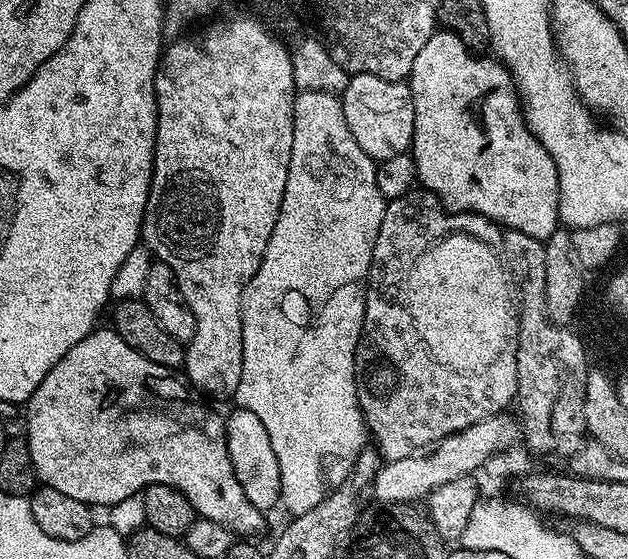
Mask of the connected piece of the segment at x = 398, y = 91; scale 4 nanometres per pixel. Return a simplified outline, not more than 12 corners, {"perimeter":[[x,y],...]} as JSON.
{"perimeter":[[353,74],[341,93],[353,142],[376,163],[408,153],[406,81]]}

